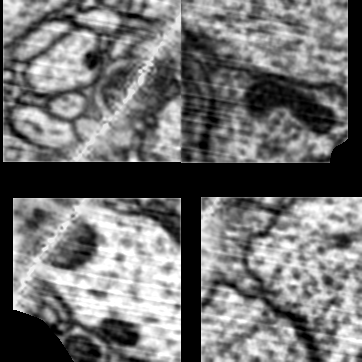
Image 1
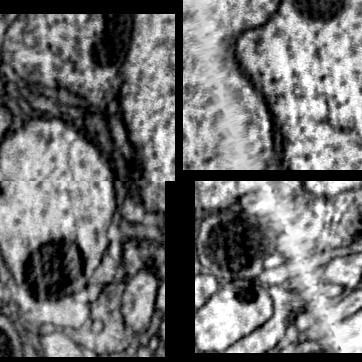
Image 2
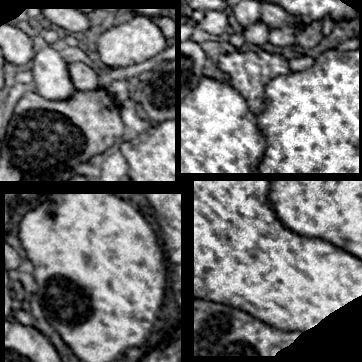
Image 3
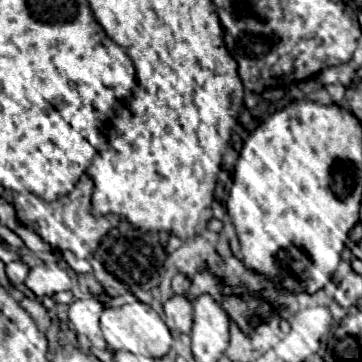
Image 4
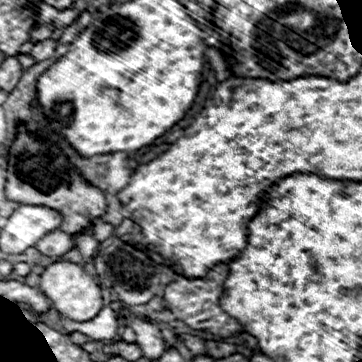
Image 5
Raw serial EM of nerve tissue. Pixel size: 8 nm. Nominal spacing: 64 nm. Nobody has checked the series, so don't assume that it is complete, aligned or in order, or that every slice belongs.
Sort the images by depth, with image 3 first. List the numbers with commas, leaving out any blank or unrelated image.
3, 5, 4, 1, 2

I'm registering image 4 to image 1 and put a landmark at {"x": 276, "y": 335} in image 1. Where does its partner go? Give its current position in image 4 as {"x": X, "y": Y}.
{"x": 118, "y": 135}

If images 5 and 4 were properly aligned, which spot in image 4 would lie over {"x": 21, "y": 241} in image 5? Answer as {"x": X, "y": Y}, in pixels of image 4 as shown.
{"x": 200, "y": 350}

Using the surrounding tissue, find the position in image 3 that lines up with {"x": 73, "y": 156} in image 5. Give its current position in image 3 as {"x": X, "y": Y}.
{"x": 67, "y": 165}

